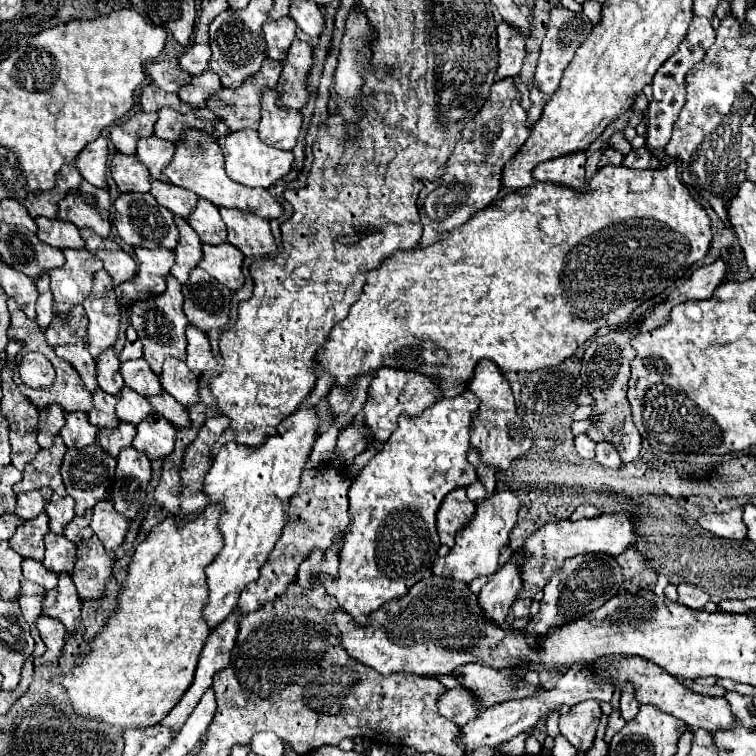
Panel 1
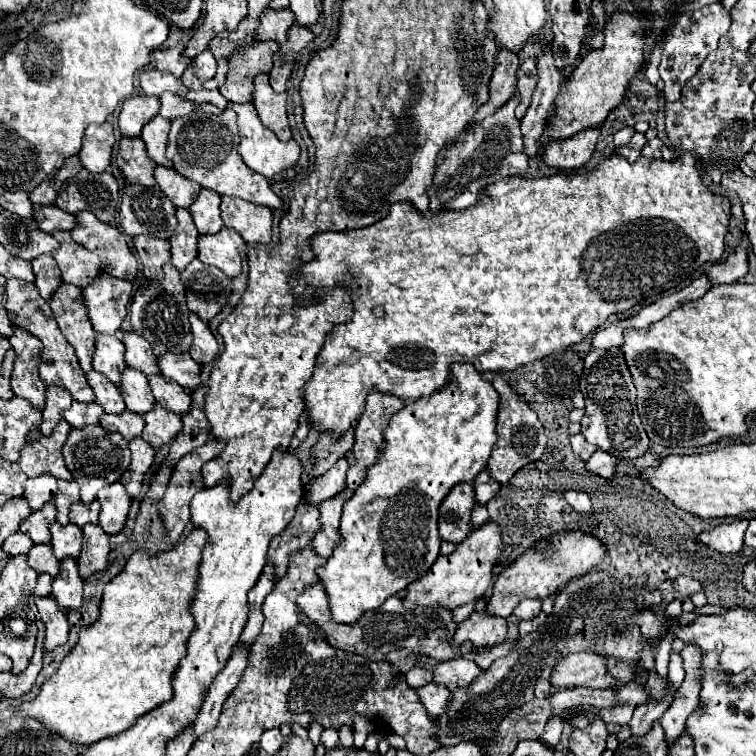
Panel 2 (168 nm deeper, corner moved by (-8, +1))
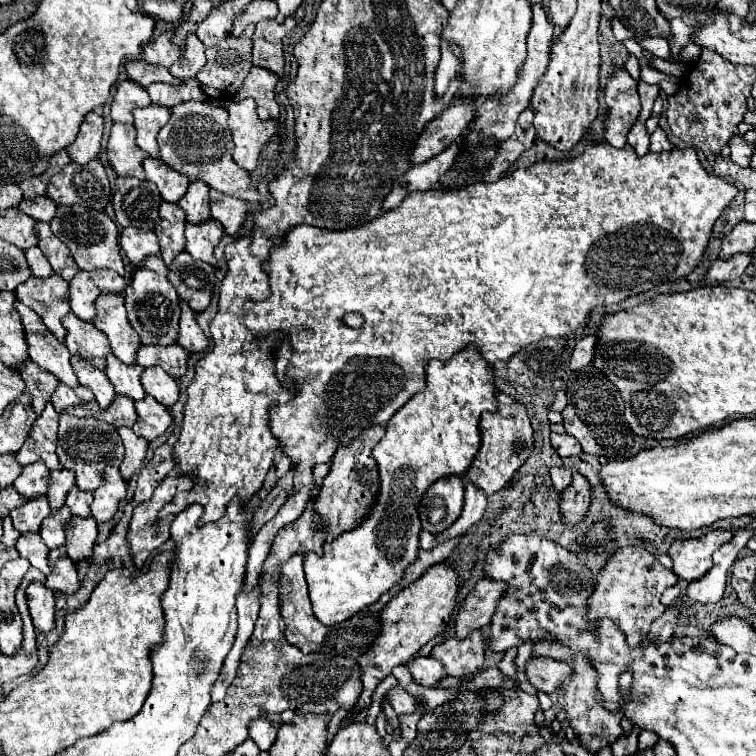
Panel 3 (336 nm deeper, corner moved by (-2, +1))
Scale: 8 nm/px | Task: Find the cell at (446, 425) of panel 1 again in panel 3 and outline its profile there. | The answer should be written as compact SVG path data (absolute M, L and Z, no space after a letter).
M476 346L462 350L454 354L450 360L430 360L426 368L426 390L410 398L386 424L386 434L374 446L372 456L378 462L378 474L380 474L380 490L376 504L366 512L366 518L356 526L356 530L342 532L334 542L324 544L324 556L306 554L304 558L304 572L306 582L310 590L312 610L314 616L326 624L340 624L346 618L352 618L354 614L366 610L374 602L380 600L382 594L390 592L406 574L408 566L416 562L420 552L420 514L418 506L424 498L428 486L432 486L438 478L444 476L462 476L466 474L466 468L470 462L474 462L478 450L480 450L480 416L486 410L496 408L496 388L494 388L494 376L492 368L484 362L484 358L478 354Z

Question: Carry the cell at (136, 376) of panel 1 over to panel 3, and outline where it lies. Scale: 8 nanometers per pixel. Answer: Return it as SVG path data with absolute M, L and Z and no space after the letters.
M102 294L96 300L96 308L96 326L108 336L114 356L118 356L126 364L136 364L136 354L142 342L128 322L124 298L120 294Z

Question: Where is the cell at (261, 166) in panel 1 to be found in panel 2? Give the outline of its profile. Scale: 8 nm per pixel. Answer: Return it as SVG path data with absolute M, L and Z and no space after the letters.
M248 102L244 104L228 104L230 110L234 110L238 114L238 128L240 128L240 136L242 136L242 142L240 142L240 154L242 154L242 160L246 162L248 168L256 170L258 174L270 178L274 174L280 174L282 170L290 168L296 164L296 160L300 158L300 146L294 138L290 138L288 142L282 142L276 138L276 134L272 134L272 130L264 128L264 124L260 122L258 114L256 114L256 108L250 106Z

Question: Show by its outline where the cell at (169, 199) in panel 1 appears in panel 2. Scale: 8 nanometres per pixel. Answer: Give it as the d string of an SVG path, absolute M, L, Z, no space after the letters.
M156 166L154 178L156 178L160 190L168 196L168 200L176 208L188 208L196 200L196 194L200 192L200 186L196 182L180 176L174 168Z

